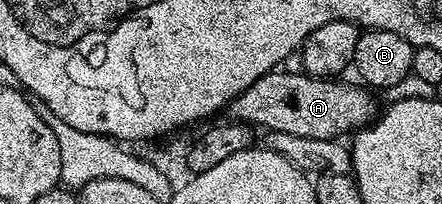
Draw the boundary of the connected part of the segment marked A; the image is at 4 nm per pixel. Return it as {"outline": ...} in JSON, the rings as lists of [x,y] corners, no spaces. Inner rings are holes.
{"outline":[[[275,69],[270,72],[269,75],[260,77],[252,85],[248,85],[248,89],[241,91],[237,97],[231,101],[228,105],[228,112],[230,111],[229,118],[231,120],[237,121],[239,123],[244,123],[247,125],[253,125],[255,128],[266,127],[267,132],[279,131],[280,133],[288,133],[289,135],[295,135],[296,137],[316,137],[317,139],[338,139],[339,137],[346,137],[342,135],[349,136],[351,133],[357,133],[362,130],[363,127],[369,127],[371,123],[375,122],[380,115],[380,106],[374,100],[375,92],[373,90],[367,89],[365,86],[359,85],[357,82],[354,83],[338,83],[342,81],[335,81],[333,78],[329,79],[316,79],[312,75],[305,73],[297,73],[298,75],[293,75],[290,71],[282,71],[286,69]]]}

